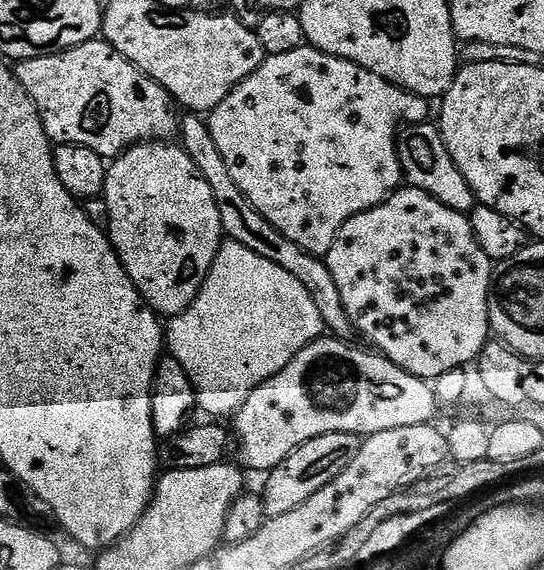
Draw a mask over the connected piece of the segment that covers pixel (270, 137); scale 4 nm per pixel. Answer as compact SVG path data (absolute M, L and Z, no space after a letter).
M303 45L292 49L292 53L266 55L262 64L243 83L236 85L236 89L232 89L232 93L228 93L228 97L224 97L224 101L220 101L220 105L216 105L214 111L209 112L208 122L212 141L216 141L216 149L220 149L221 155L224 156L224 161L228 165L228 173L232 173L232 181L240 185L240 193L244 193L244 197L252 201L260 217L264 217L273 227L280 229L280 233L284 233L288 241L300 245L300 249L324 257L332 249L340 229L349 219L380 205L388 196L403 186L404 176L398 156L400 128L403 125L425 124L431 118L429 117L430 107L431 104L421 99L419 95L413 95L410 91L404 91L384 81L384 77L376 77L376 73L368 73L368 69L352 61L317 51L315 47L309 45Z

